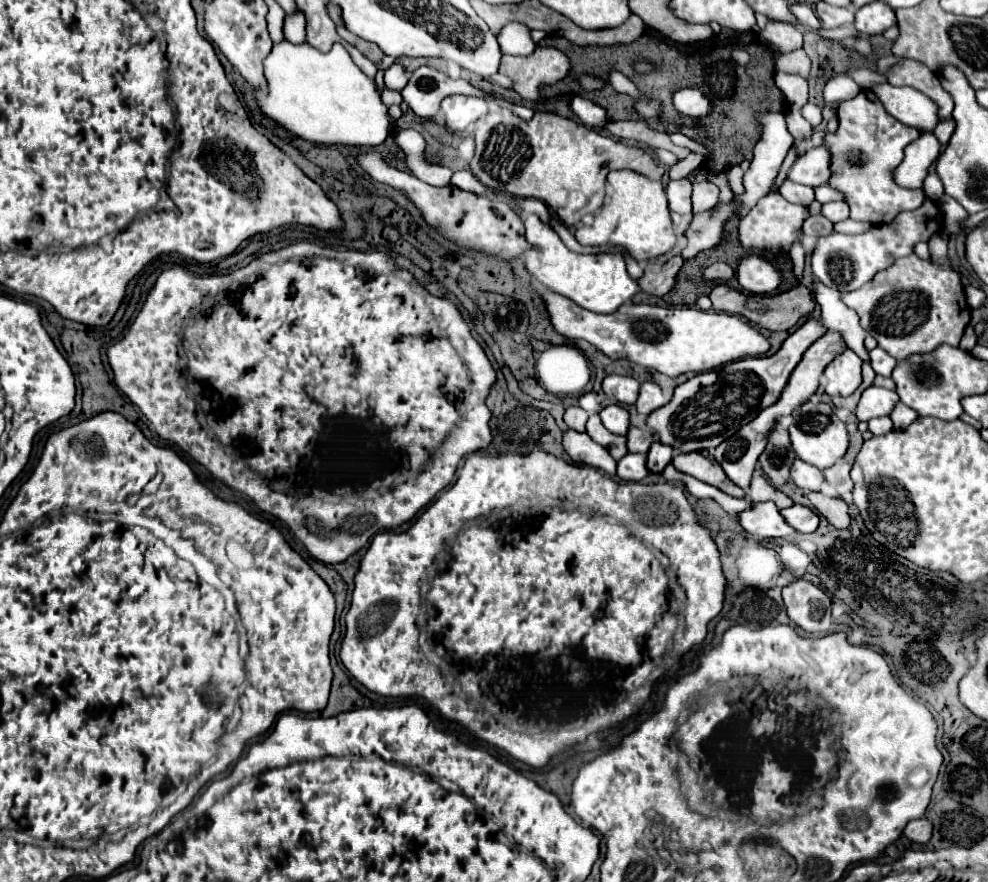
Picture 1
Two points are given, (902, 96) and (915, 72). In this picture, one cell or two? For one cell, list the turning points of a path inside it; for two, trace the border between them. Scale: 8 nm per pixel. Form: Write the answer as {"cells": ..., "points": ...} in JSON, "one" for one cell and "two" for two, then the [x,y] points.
{"cells":"two","points":[[887,82],[898,87],[913,87],[928,95],[939,107],[937,114],[940,120]]}

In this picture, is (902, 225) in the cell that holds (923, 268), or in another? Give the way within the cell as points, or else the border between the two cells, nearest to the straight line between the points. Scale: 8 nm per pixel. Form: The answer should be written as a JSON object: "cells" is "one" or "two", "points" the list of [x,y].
{"cells":"two","points":[[846,292],[859,289],[868,281],[871,281],[880,271],[891,267],[900,257],[911,255],[914,252]]}

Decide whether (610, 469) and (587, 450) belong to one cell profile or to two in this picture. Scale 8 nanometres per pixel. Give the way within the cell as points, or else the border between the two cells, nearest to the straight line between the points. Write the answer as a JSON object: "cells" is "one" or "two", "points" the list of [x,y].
{"cells":"one","points":[[599,459]]}

